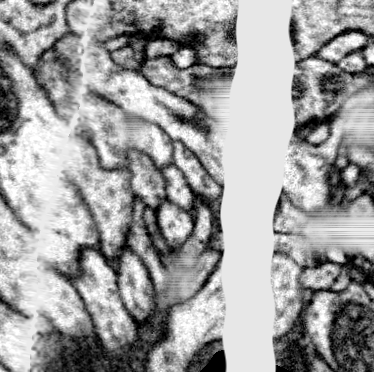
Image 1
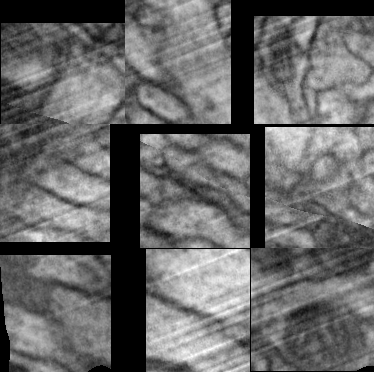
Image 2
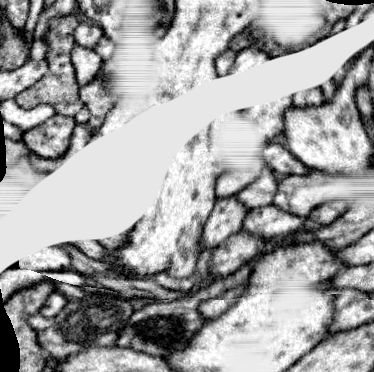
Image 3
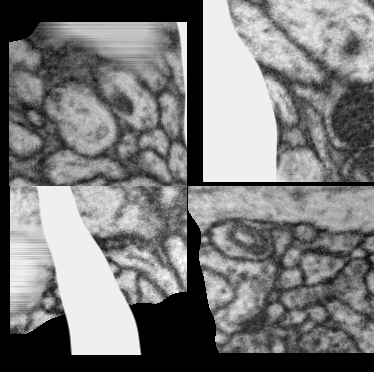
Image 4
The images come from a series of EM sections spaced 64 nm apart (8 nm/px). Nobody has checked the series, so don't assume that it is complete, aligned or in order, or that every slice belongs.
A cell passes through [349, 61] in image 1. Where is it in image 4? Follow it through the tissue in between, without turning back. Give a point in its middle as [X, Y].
[292, 259]

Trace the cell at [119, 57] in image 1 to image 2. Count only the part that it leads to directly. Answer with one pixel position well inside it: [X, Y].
[326, 166]

